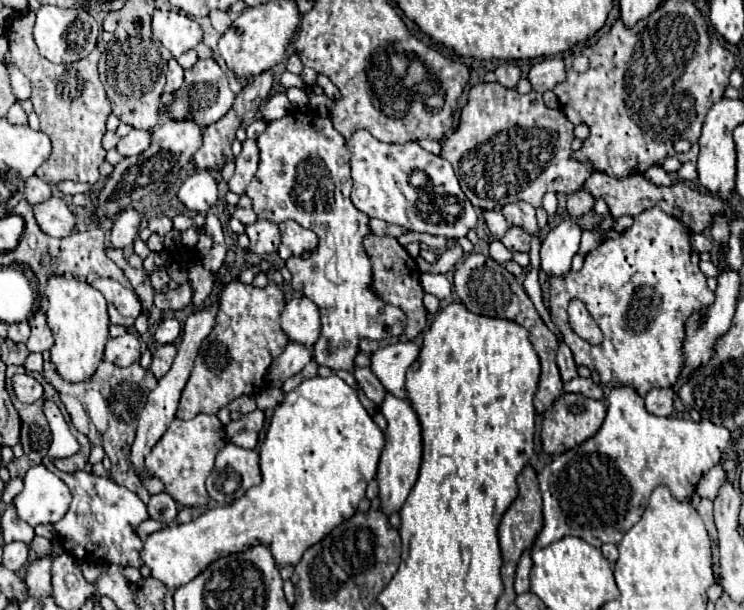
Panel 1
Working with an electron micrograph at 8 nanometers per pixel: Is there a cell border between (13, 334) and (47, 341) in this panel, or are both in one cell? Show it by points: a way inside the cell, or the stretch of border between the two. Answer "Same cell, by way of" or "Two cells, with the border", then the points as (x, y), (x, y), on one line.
Two cells, with the border (26, 343), (31, 334), (31, 326), (29, 325), (29, 322), (27, 320)

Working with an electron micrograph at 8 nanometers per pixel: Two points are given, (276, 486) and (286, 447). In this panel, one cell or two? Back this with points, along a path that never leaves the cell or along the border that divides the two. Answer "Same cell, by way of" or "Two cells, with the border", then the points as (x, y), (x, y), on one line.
Same cell, by way of (279, 467)

